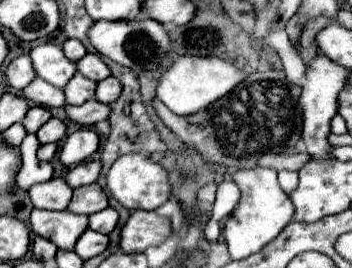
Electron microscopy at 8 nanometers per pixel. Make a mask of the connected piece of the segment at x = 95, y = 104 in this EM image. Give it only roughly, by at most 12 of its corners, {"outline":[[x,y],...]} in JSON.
{"outline":[[90,99],[66,113],[80,125],[96,125],[110,117],[110,105]]}

